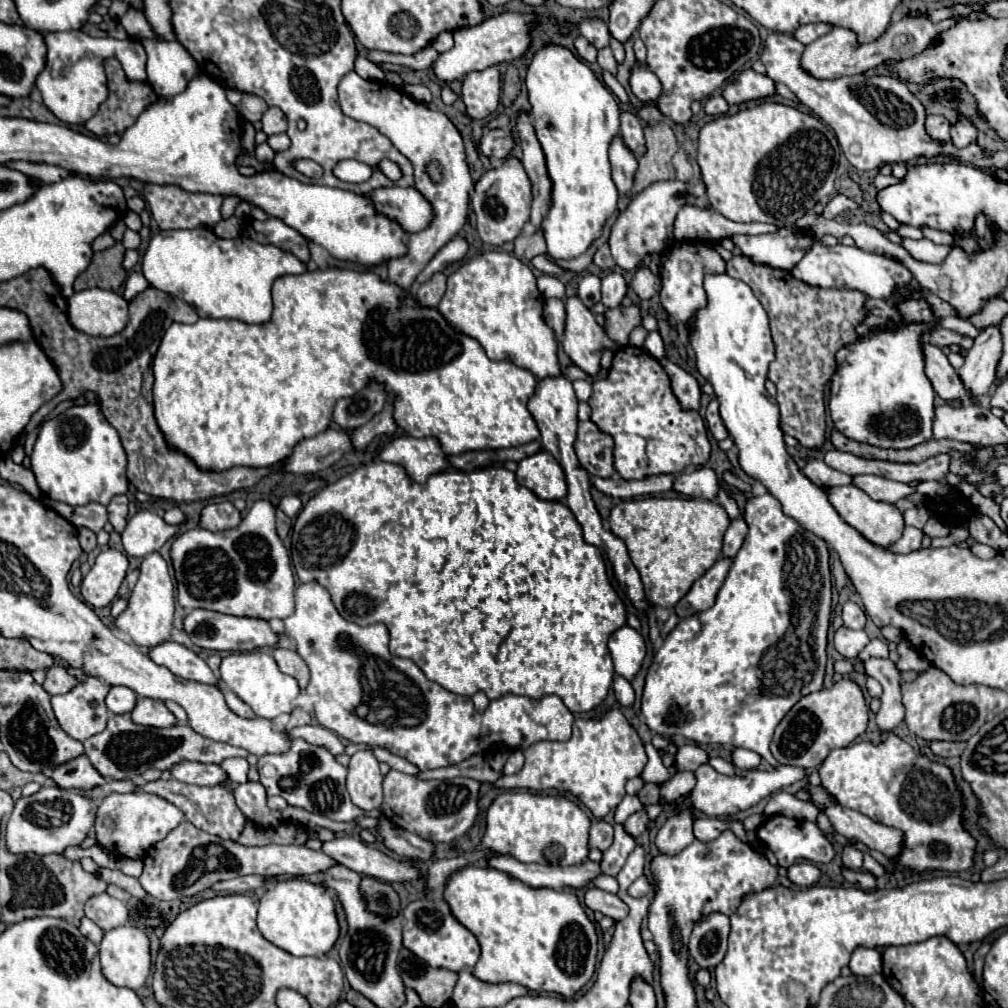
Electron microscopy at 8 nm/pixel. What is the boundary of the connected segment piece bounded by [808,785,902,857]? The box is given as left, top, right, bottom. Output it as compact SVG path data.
M822 785L810 787L808 793L810 801L818 807L818 811L830 819L836 833L844 837L856 837L858 841L862 841L874 851L880 851L886 857L896 857L902 851L902 833L898 829L878 825L866 815L846 809L836 799L832 799Z

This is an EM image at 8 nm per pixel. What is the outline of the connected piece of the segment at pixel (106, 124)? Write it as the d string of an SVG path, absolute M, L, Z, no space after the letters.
M110 57L104 61L104 69L106 69L106 75L108 75L108 87L110 87L110 95L108 99L100 105L98 113L86 123L86 129L90 133L94 133L96 137L104 137L104 135L110 135L110 133L118 133L122 135L126 127L134 125L136 117L142 113L142 109L146 109L146 105L154 103L158 97L154 95L152 87L148 83L132 83L132 81L126 81L126 75L120 67L120 63Z

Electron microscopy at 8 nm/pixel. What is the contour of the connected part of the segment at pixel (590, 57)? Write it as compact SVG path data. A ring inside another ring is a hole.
M578 37L576 41L574 41L574 47L576 47L576 51L578 51L578 55L584 59L584 61L588 61L588 63L594 63L596 61L596 47L594 45L590 45L590 41L586 41L584 37Z

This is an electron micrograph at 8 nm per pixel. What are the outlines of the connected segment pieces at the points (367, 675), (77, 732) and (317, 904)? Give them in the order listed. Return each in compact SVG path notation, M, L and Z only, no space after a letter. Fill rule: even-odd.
M300 583L294 591L296 611L286 617L286 635L296 641L298 655L310 667L306 693L314 701L314 713L322 727L356 745L380 745L400 755L422 771L460 763L474 753L490 749L526 749L536 741L568 741L574 715L556 695L540 701L506 695L490 701L486 713L478 713L470 697L446 691L426 679L422 669L394 657L388 651L386 625L368 627L346 621L334 607L330 593L320 583Z
M68 667L70 673L74 673L78 679L82 679L80 685L76 685L70 693L66 695L54 695L52 697L52 709L54 709L54 715L60 723L60 727L72 737L72 739L78 739L78 741L86 741L90 739L92 735L100 733L102 729L106 729L106 721L108 721L108 709L104 705L104 697L110 689L110 685L106 685L102 679L98 677L90 677L86 673L82 673L80 669L74 669L74 667Z
M298 879L268 887L258 907L258 929L270 943L296 957L322 957L334 947L340 935L334 901L326 887Z

